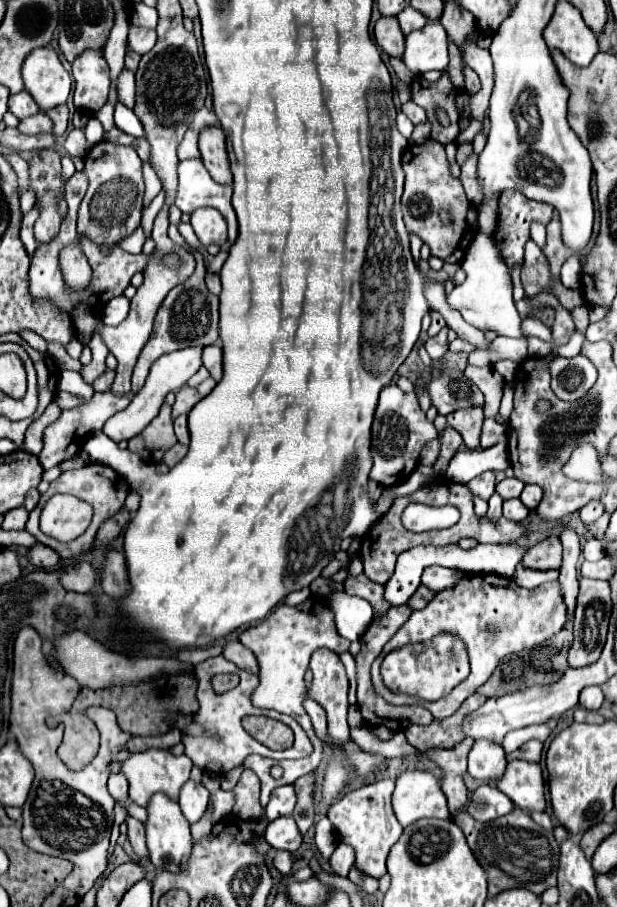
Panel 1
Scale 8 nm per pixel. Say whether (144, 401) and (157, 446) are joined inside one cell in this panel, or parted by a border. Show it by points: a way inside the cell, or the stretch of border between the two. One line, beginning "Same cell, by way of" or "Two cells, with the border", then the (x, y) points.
Two cells, with the border (129, 441), (130, 439), (139, 435), (159, 415), (161, 406), (164, 403)

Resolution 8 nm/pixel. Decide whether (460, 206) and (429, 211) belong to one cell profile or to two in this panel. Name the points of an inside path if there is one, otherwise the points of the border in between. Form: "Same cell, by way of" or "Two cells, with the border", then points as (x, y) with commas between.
Same cell, by way of (456, 204)

